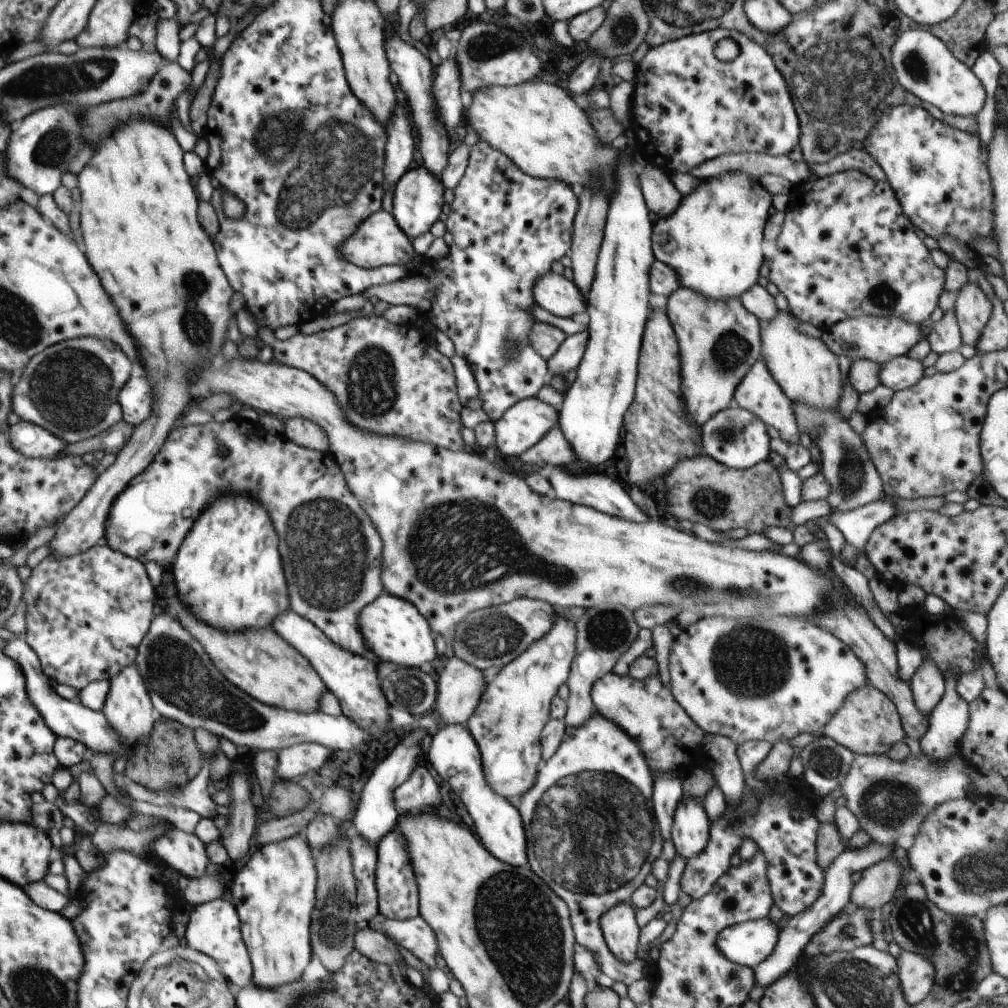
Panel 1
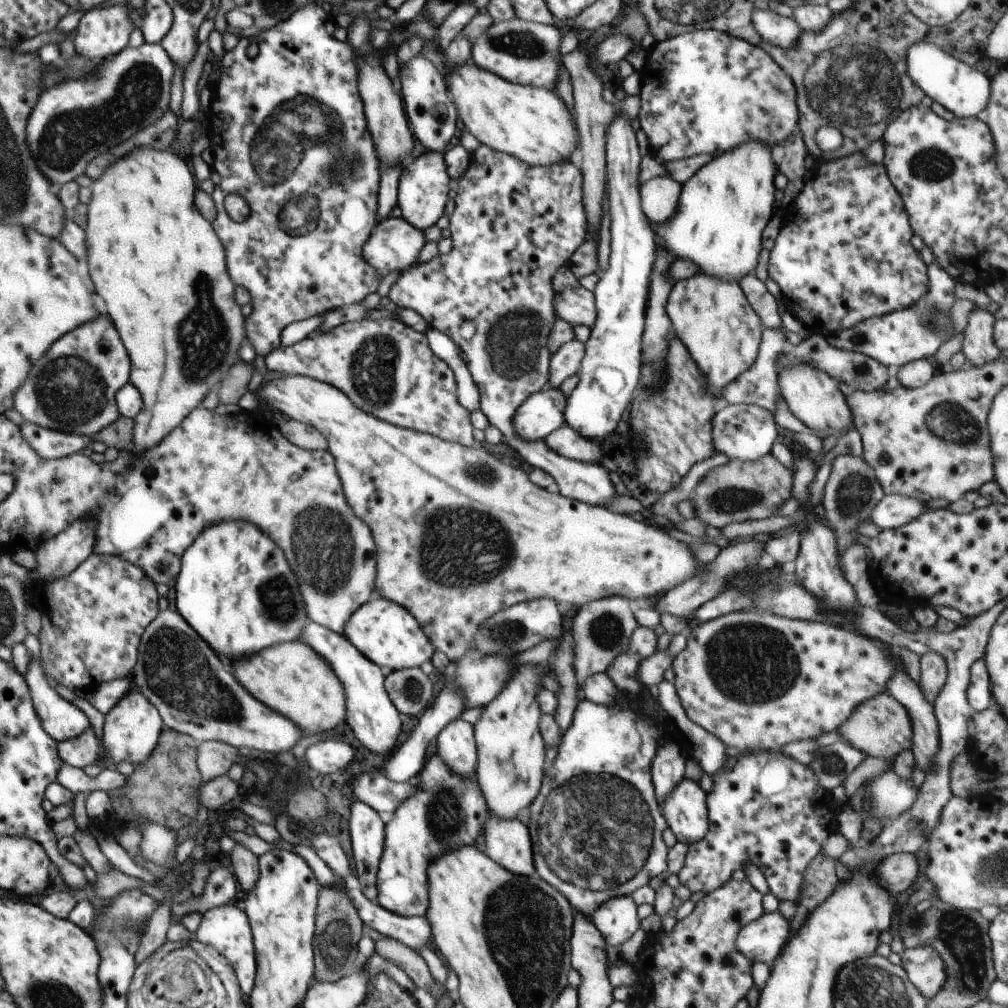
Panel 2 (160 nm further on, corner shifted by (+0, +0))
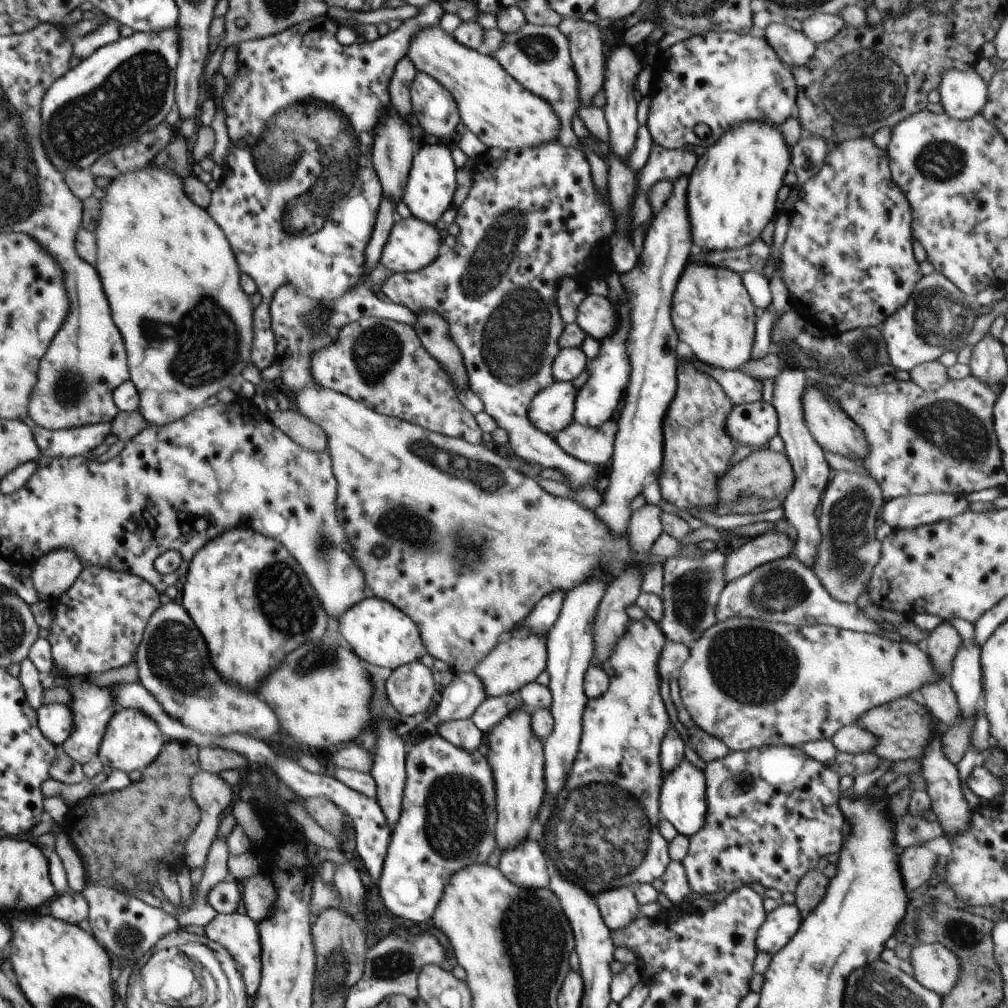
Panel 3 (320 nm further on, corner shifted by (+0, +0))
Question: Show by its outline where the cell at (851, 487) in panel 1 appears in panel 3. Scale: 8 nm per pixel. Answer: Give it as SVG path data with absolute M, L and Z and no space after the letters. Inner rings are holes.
M837 471L824 491L819 518L822 538L812 570L838 602L854 605L869 587L873 568L881 559L881 542L874 534L884 503L880 485L872 477L852 472Z

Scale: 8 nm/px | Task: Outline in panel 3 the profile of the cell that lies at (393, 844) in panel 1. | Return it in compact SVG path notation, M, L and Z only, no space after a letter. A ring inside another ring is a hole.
M439 733L413 741L407 751L407 779L403 790L401 815L392 828L383 870L376 883L386 908L414 928L422 928L431 923L434 911L444 894L444 887L453 875L464 867L476 863L486 864L488 856L496 850L497 794L494 773L486 759L488 753L486 733L483 733L483 741L479 747L472 752L451 745Z

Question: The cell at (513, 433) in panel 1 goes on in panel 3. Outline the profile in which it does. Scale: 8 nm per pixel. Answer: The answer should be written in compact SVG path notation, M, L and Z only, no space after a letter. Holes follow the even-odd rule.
M554 381L529 406L529 419L545 433L560 432L574 421L577 388L570 381Z

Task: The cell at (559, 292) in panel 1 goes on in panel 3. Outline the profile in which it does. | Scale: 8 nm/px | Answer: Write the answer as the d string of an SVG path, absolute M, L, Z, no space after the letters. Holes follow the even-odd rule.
M587 294L578 307L576 322L588 336L602 341L615 332L619 326L619 316L610 299Z

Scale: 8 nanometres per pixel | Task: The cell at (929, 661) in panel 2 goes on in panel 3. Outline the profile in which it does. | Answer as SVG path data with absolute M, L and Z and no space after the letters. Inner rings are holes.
M944 620L923 642L924 650L929 654L939 678L950 676L953 660L961 644L962 639L956 627Z

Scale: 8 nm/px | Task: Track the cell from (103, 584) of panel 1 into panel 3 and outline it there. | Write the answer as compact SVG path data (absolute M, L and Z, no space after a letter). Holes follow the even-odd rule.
M83 567L78 580L57 599L48 600L56 618L48 642L56 670L64 677L96 676L135 659L147 622L161 605L159 592L143 578L108 567Z

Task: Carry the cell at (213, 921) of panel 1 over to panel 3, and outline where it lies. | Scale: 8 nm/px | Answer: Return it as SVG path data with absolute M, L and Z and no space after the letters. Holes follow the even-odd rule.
M234 911L217 913L205 926L206 936L221 944L236 961L250 999L256 996L261 981L262 947L258 925L247 914Z

